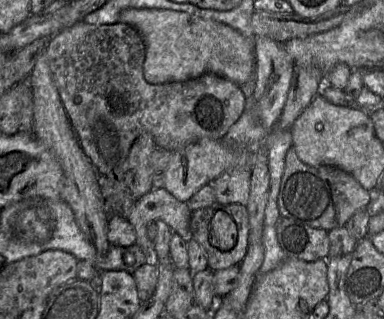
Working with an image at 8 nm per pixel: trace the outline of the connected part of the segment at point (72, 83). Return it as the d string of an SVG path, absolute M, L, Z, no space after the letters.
M78 22L51 36L50 41L46 47L48 64L61 102L66 111L71 126L76 134L79 145L95 168L98 177L120 178L120 167L126 161L133 143L142 134L146 133L151 135L156 146L160 149L174 152L181 150L187 145L203 138L222 139L228 133L229 129L241 117L245 110L247 96L242 91L241 87L229 79L213 73L204 73L199 77L184 81L168 82L163 84L149 84L146 82L143 76L145 54L145 44L140 33L133 26L124 23L115 23L110 25L91 25L83 22Z

